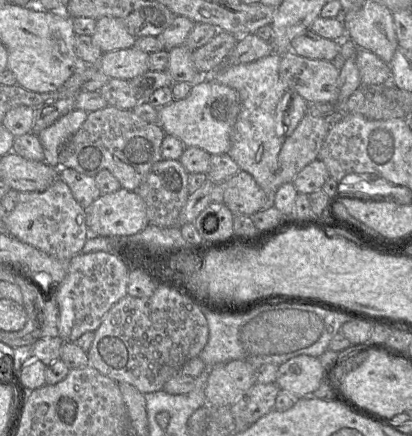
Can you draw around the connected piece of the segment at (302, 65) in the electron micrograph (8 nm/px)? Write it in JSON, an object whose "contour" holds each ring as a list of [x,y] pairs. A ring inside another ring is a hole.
{"contour":[[[291,50],[279,54],[282,56],[279,77],[287,89],[296,91],[308,103],[337,101],[337,62],[305,58]]]}

